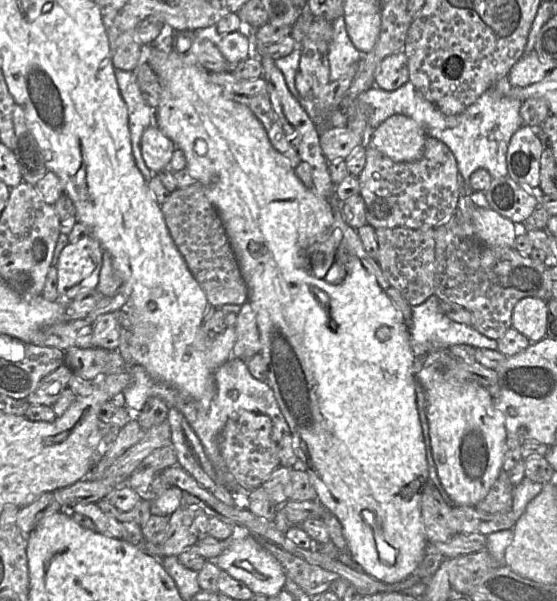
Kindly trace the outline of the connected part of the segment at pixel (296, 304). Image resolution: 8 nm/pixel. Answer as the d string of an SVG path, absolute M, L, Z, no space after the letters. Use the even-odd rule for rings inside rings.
M163 25L159 35L152 43L160 51L160 64L157 66L156 75L162 87L161 101L155 108L155 122L153 124L156 124L174 142L176 148L183 151L189 174L196 179L196 184L203 188L207 199L216 208L222 220L241 275L248 288L248 301L256 314L261 342L259 353L264 360L267 371L265 383L273 390L289 425L294 440L294 449L299 458L298 466L301 466L308 473L316 490L317 500L340 521L353 561L359 564L369 576L383 583L400 582L416 571L426 554L428 544L422 523L420 502L422 489L429 480L429 473L416 403L415 356L411 347L409 328L400 310L386 295L376 278L364 267L361 260L357 259L350 247L345 246L346 254L342 254L346 273L340 283L329 283L324 278L317 277L309 269L311 256L315 253L321 253L324 256L324 262L317 269L323 271L326 268L327 272L337 260L337 255L343 244L343 232L335 227L331 202L304 186L288 160L272 146L263 125L246 105L232 100L220 85L214 83L210 77L210 72L197 62L193 54L181 53L174 48L174 33L175 30L172 27ZM313 287L328 295L328 305L327 299Z

